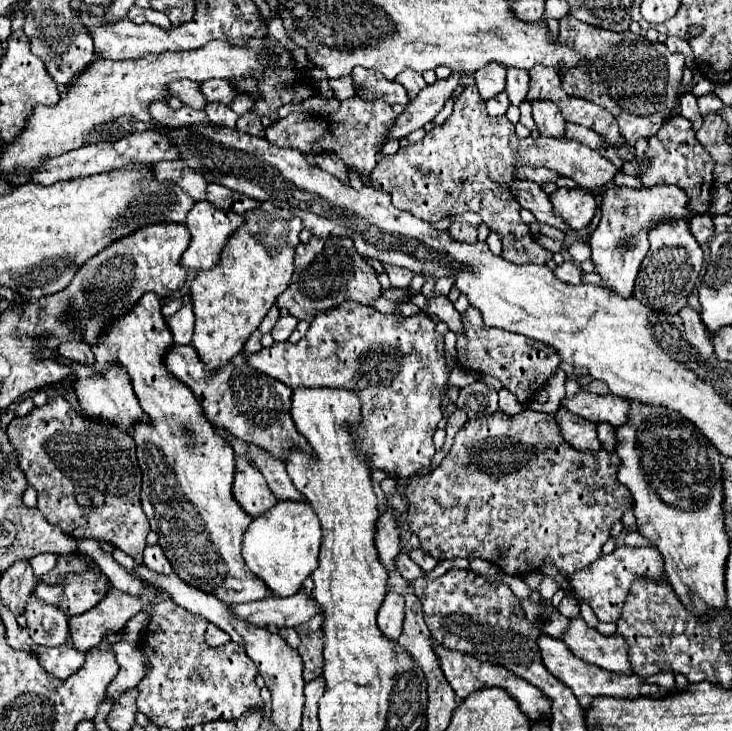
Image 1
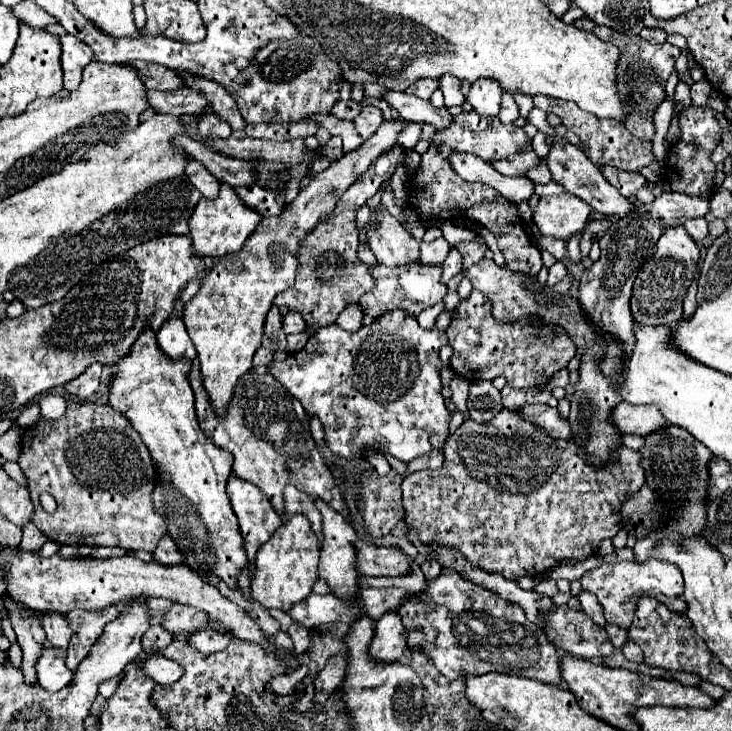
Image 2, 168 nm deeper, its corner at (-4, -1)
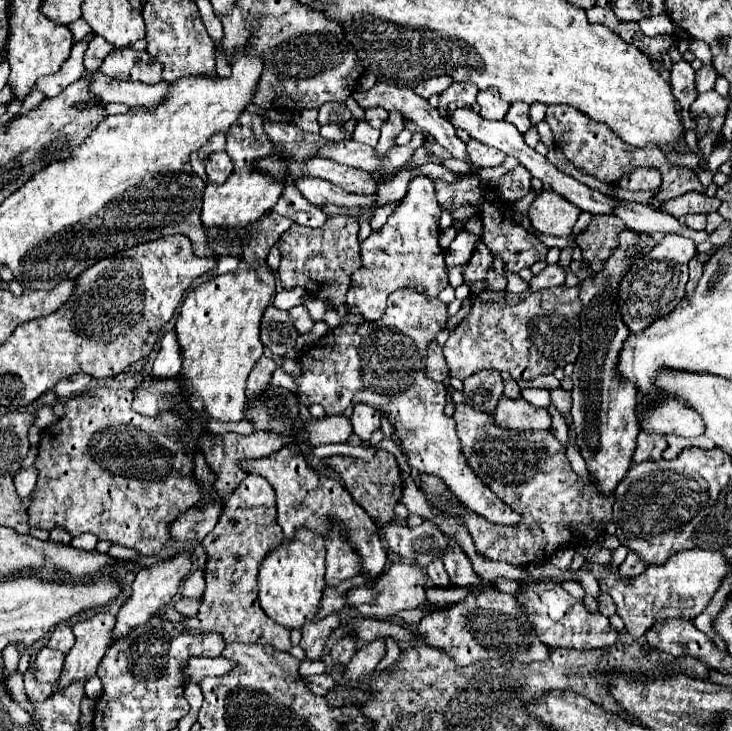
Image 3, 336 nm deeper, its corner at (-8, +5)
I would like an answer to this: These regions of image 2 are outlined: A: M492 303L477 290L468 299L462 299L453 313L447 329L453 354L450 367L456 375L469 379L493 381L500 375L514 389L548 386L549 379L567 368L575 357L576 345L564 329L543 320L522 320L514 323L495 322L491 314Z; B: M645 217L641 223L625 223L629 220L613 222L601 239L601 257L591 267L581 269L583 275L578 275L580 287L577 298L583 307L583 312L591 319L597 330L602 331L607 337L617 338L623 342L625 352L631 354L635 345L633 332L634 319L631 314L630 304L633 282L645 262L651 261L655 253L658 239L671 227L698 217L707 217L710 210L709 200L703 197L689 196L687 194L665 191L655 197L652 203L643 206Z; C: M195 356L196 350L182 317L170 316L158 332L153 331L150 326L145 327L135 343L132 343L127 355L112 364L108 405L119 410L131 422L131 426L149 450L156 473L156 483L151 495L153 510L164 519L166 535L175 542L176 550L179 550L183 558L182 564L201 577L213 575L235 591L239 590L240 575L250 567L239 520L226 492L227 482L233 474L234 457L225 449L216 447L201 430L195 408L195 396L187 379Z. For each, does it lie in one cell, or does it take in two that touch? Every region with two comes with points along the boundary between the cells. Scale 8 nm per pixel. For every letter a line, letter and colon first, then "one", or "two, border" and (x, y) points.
A: one
B: one
C: two, border (156, 332), (156, 343), (166, 354), (172, 357), (187, 357), (191, 360)

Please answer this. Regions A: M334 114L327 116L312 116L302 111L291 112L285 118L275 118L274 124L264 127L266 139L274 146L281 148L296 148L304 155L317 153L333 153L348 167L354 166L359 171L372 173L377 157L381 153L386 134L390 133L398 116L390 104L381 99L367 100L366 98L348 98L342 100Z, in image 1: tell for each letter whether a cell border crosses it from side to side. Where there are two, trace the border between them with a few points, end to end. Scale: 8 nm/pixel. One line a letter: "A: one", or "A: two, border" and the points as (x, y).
A: one

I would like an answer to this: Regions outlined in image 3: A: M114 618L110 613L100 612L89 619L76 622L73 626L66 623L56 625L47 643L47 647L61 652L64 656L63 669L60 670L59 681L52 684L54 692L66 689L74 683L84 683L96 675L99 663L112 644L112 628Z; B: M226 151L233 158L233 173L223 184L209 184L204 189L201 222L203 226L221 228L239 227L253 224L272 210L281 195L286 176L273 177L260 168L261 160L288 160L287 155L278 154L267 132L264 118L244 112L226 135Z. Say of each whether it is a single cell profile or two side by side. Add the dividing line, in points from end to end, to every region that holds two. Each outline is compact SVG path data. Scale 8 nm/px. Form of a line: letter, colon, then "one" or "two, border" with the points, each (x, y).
A: two, border (72, 626), (74, 642), (65, 656)
B: one

